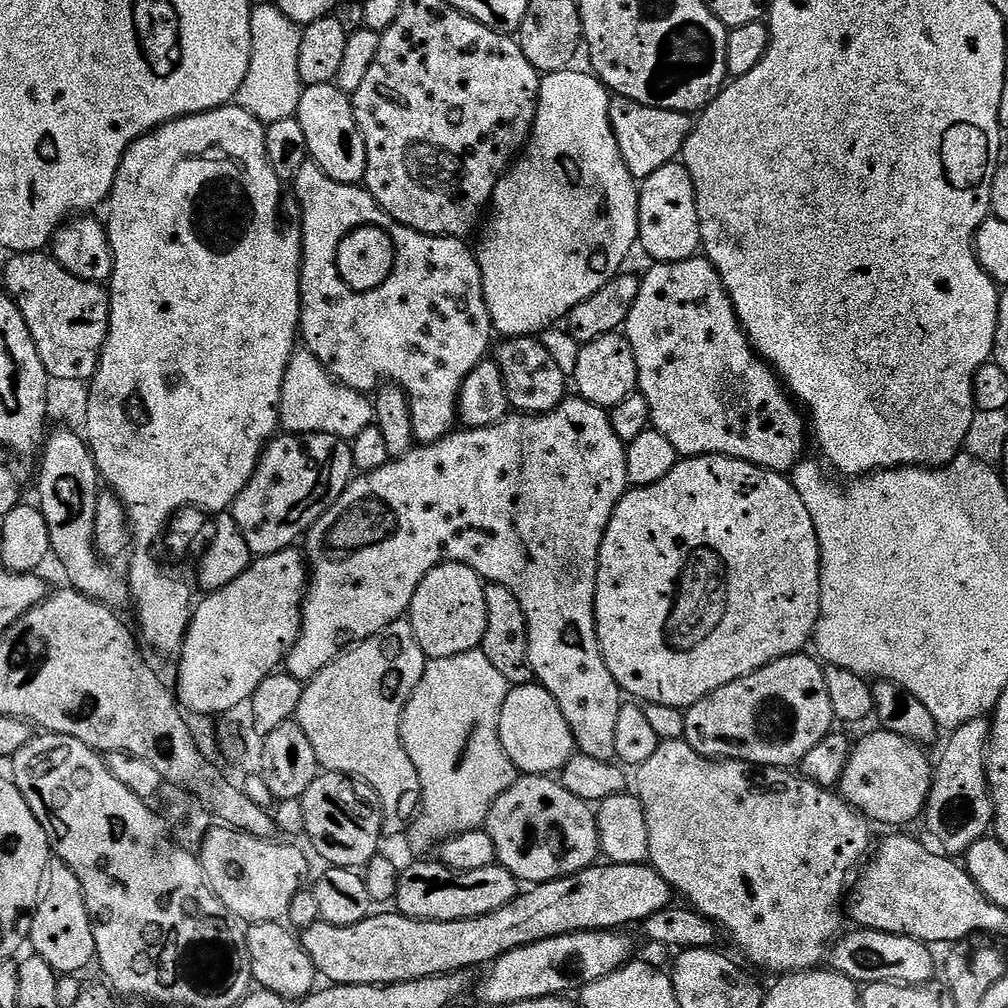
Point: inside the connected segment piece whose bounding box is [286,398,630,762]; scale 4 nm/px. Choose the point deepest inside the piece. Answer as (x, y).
(525, 503)

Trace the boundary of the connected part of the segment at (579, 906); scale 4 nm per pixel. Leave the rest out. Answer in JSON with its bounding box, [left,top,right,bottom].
[299,862,673,985]

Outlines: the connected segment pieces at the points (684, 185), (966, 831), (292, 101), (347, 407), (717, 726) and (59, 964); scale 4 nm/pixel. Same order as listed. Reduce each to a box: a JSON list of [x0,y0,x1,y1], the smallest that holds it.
[[638,162,701,264],[923,718,994,858],[235,2,302,126],[281,350,375,442],[684,654,834,770],[30,858,96,974]]

